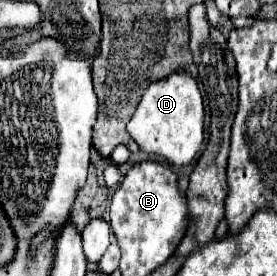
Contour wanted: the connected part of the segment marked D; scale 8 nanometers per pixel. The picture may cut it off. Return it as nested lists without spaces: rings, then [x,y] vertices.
[[[172,72],[152,82],[126,124],[126,130],[140,150],[162,156],[172,166],[190,164],[204,142],[204,104],[196,80],[188,72]]]

